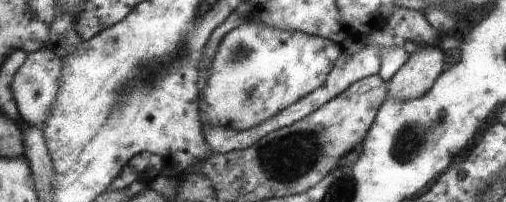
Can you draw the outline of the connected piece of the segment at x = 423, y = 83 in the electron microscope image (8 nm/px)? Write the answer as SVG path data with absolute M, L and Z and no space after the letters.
M439 45L419 46L389 80L389 96L402 100L424 96L446 67Z

